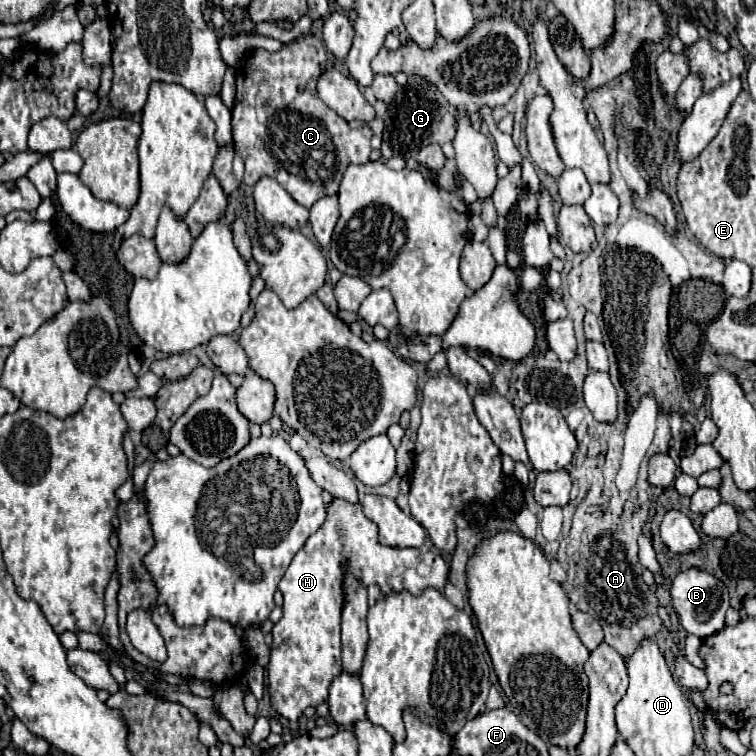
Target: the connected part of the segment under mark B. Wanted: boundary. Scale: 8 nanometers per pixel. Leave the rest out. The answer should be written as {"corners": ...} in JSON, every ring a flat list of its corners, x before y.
{"corners":[[697,568,685,570,685,572,677,574,677,578,673,580,671,598,673,598,673,606,679,614,679,622,687,634,695,634,701,640,705,640,723,630,725,612,729,608,729,592,727,592,725,584,721,580,717,580,715,576,711,576,703,570,697,570]]}

